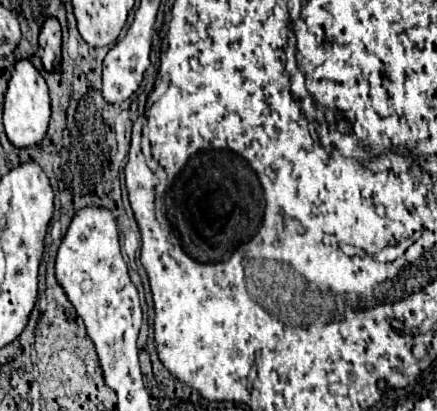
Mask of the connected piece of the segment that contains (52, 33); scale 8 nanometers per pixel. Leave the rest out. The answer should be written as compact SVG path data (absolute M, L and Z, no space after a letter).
M50 18L44 22L44 26L40 30L40 52L38 52L46 72L54 72L60 68L60 64L62 64L60 44L62 44L60 24L54 18Z

